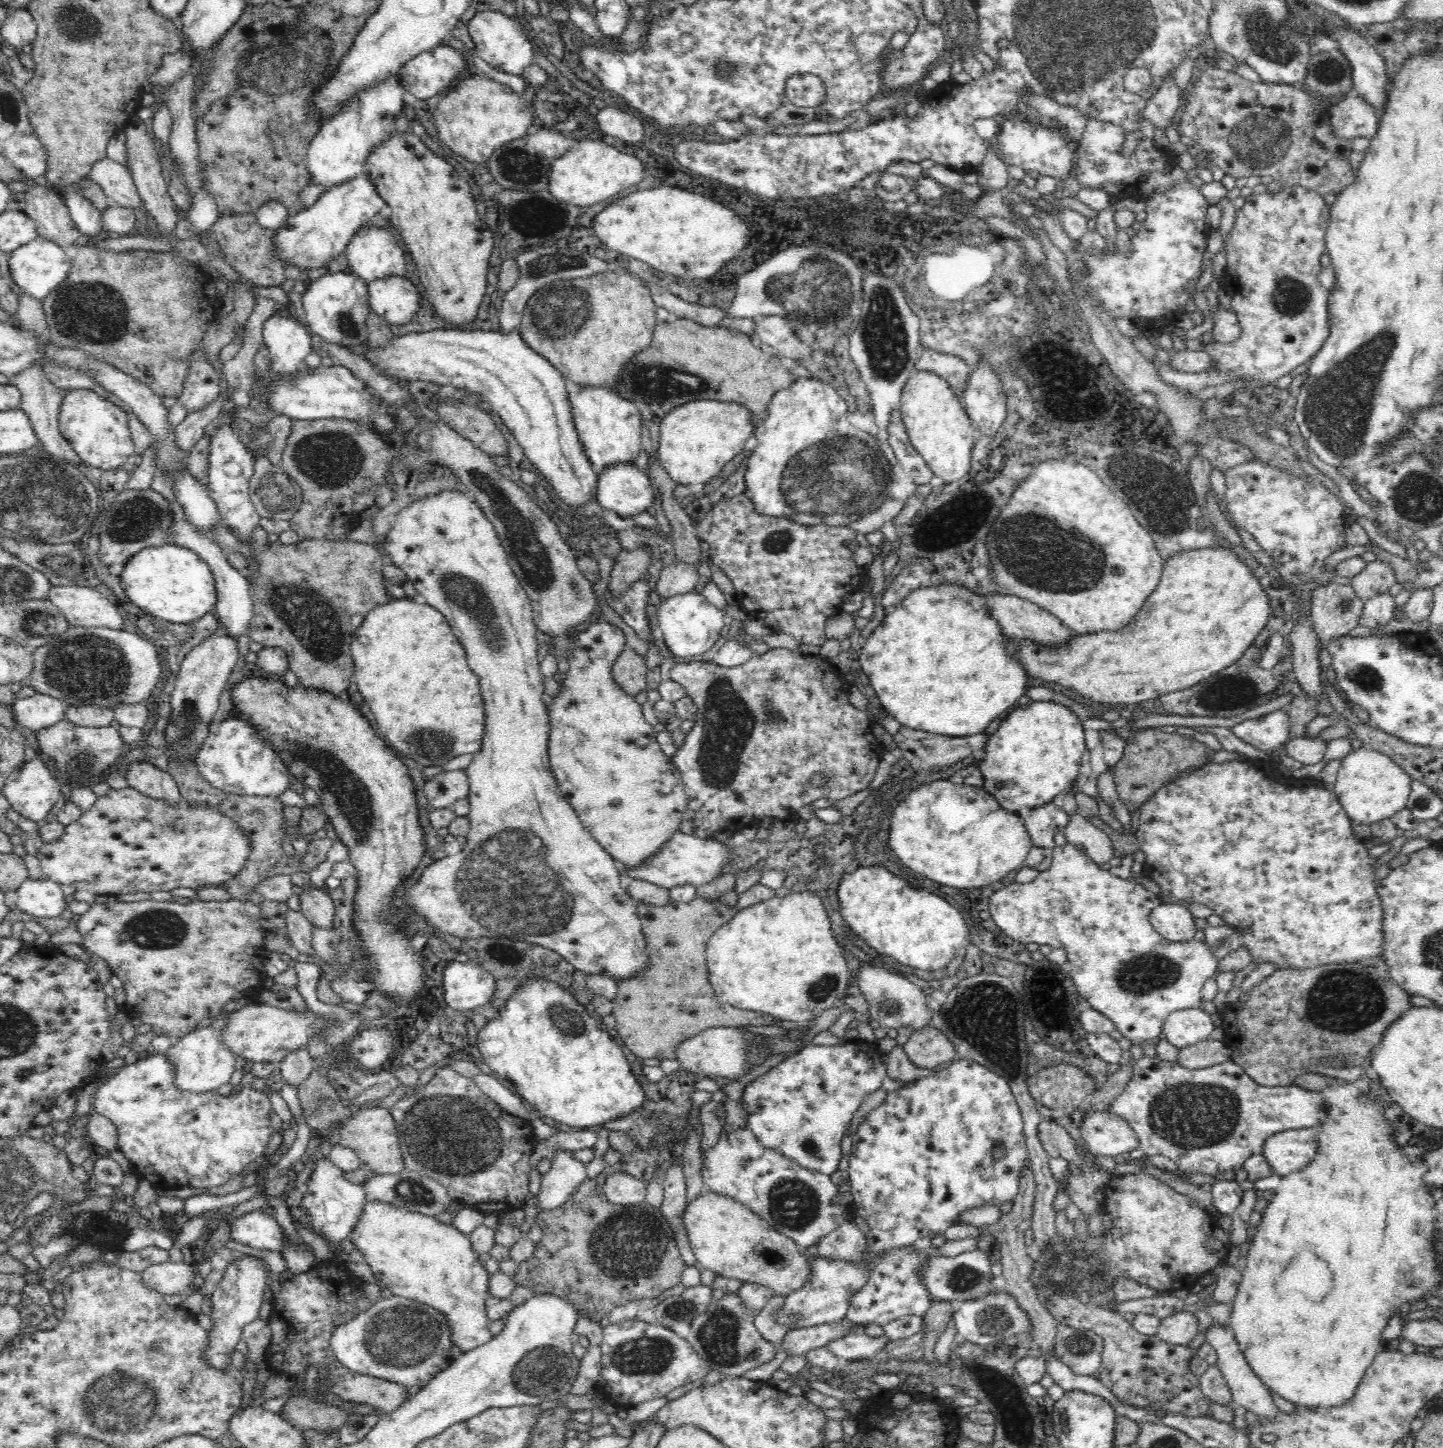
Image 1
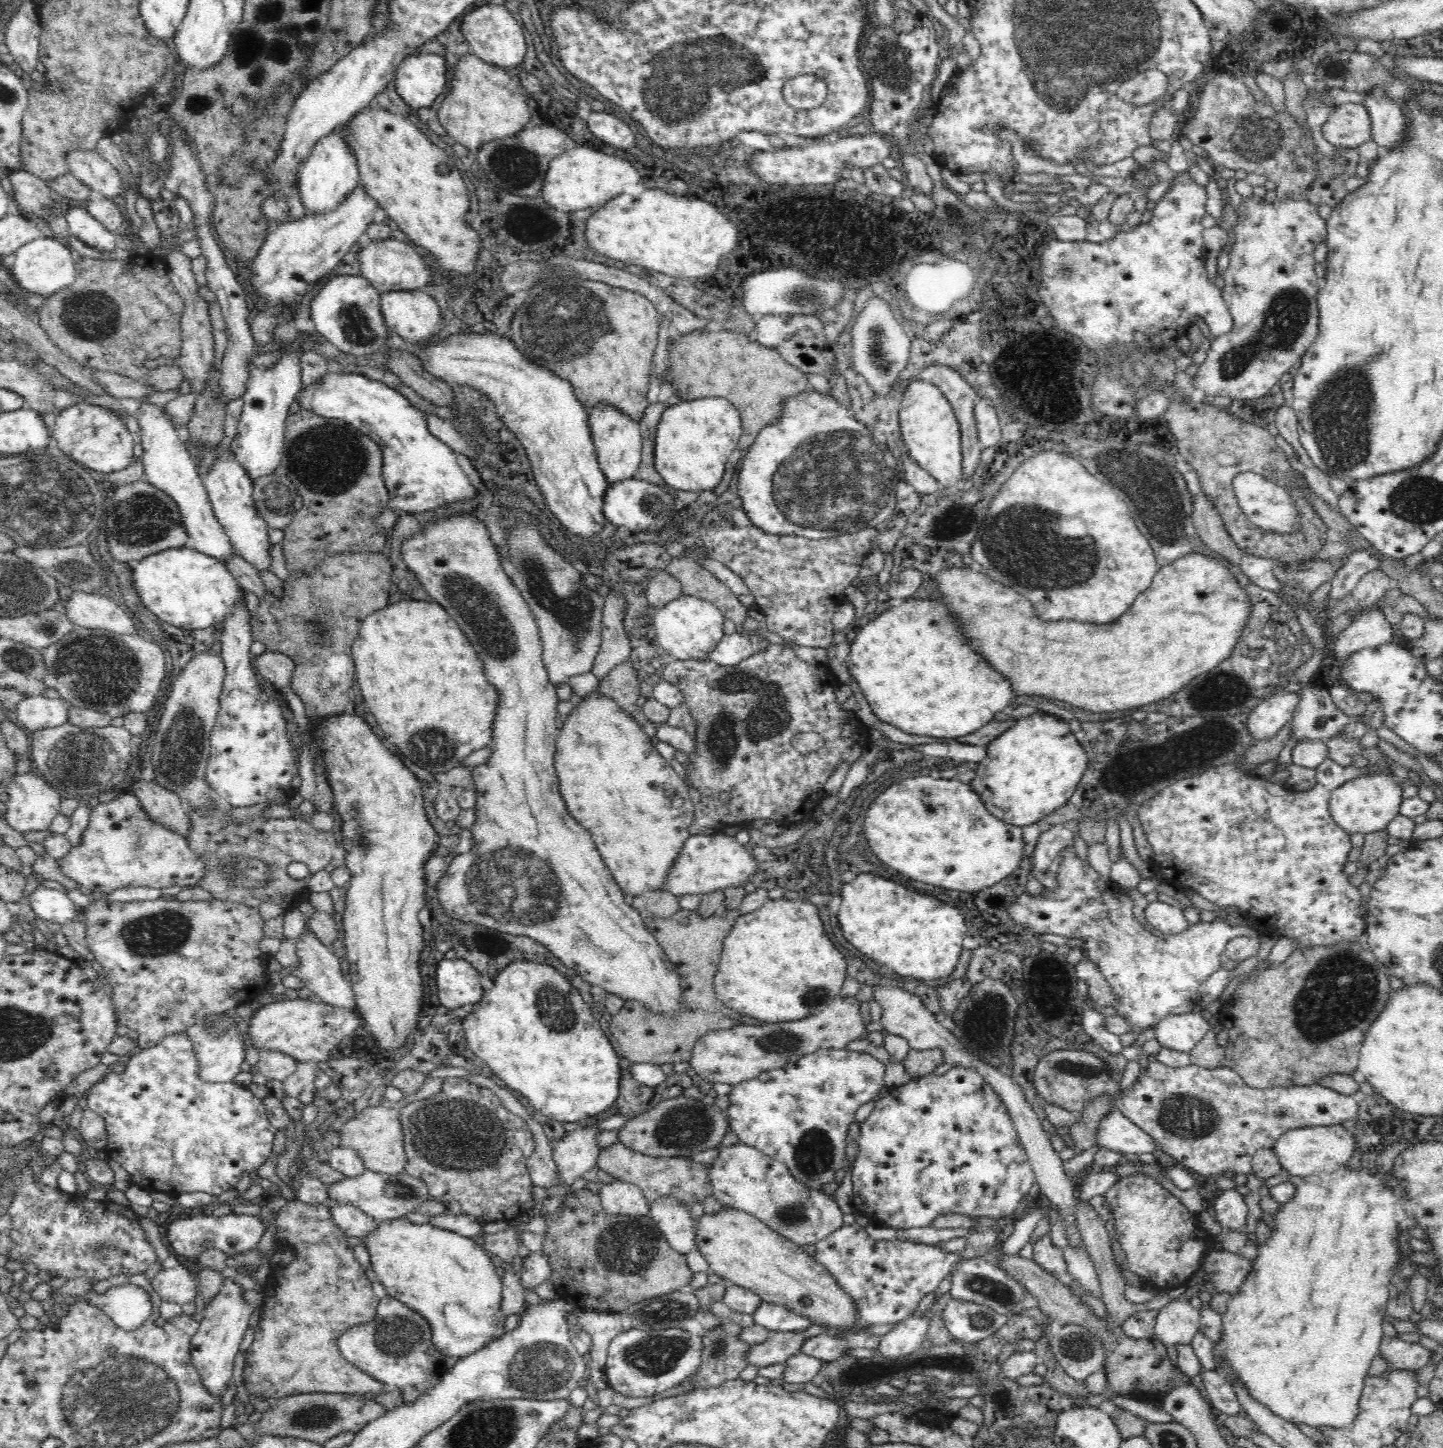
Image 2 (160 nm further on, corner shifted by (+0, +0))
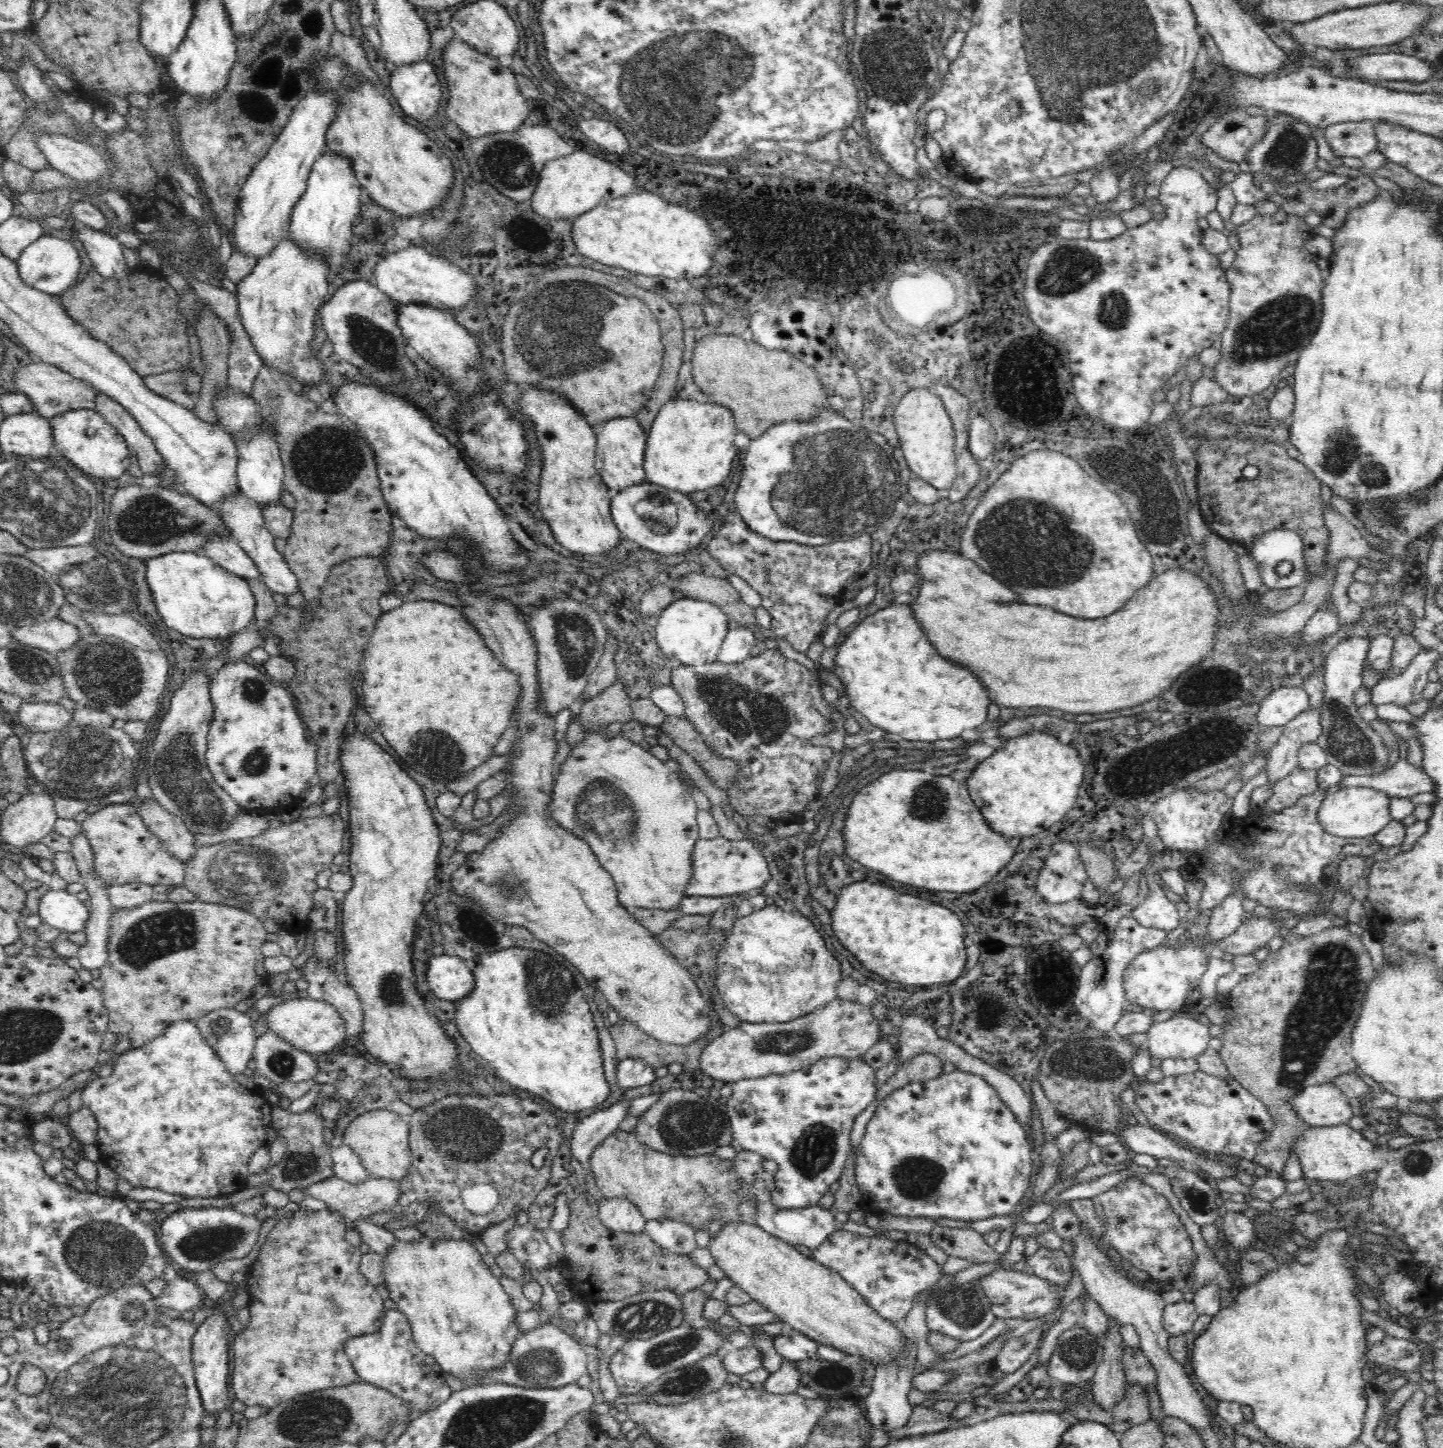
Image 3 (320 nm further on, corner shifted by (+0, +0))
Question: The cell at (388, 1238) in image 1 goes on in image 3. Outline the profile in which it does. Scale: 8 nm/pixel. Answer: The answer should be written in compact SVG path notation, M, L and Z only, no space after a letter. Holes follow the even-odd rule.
M422 1237L418 1242L397 1243L382 1255L382 1273L389 1298L402 1311L412 1327L416 1346L431 1356L446 1374L456 1376L464 1386L482 1385L482 1372L502 1368L510 1360L514 1340L522 1334L516 1323L517 1310L501 1282L490 1272L490 1267L472 1245L464 1239L438 1240Z

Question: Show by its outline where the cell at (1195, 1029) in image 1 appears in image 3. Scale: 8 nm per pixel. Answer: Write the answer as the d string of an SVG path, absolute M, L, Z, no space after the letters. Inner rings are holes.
M1173 1017L1166 1022L1156 1022L1147 1031L1148 1034L1148 1052L1152 1058L1194 1058L1200 1056L1206 1048L1209 1047L1211 1036L1209 1028L1201 1024L1197 1019L1183 1017Z

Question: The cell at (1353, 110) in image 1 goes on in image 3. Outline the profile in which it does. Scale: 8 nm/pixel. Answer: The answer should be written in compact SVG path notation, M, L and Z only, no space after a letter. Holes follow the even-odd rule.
M1372 120L1331 124L1325 129L1326 143L1340 158L1352 156L1362 159L1378 149L1375 126Z

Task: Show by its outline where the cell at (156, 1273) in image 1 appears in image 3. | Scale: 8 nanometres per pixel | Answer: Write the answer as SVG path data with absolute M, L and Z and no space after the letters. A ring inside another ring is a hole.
M178 1275L164 1287L159 1301L160 1306L183 1313L188 1310L197 1310L201 1298L202 1294L200 1294L197 1283L194 1284L194 1282Z

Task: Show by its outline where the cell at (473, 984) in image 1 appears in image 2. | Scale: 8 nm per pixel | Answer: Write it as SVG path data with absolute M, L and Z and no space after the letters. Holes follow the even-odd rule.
M440 960L436 970L438 998L446 1008L473 1005L472 1014L463 1020L462 1028L469 1047L491 1072L511 1090L520 1092L539 1114L563 1123L584 1123L605 1111L618 1100L620 1068L614 1042L606 1037L591 1003L584 1000L566 976L548 964L514 960L494 978L491 990L484 990L480 972L466 960Z

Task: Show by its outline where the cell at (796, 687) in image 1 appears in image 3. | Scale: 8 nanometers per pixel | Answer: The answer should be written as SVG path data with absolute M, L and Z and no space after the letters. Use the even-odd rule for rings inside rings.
M766 649L764 652L760 652L755 657L748 657L739 663L726 664L720 661L712 662L712 664L703 664L698 666L692 665L680 665L672 670L672 676L670 678L670 684L676 692L680 695L682 702L684 703L684 715L695 726L695 729L702 735L704 742L714 754L719 758L729 759L734 761L739 768L738 777L734 780L734 786L730 786L728 790L729 804L734 808L735 812L746 817L750 820L754 814L762 816L768 816L774 823L780 822L796 822L803 824L804 819L802 812L806 810L808 802L816 800L819 791L816 789L816 777L826 770L826 766L831 758L834 758L834 751L832 748L821 746L819 744L812 745L810 740L820 736L827 732L834 730L834 724L832 723L831 706L824 700L822 695L822 689L820 679L815 679L812 673L804 665L797 661L788 659L780 653L777 649Z

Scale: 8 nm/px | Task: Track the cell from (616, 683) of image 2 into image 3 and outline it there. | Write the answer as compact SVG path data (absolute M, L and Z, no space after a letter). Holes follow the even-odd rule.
M616 680L610 688L584 702L579 714L580 726L586 731L594 726L605 728L613 722L630 722L633 719L632 703L623 684Z

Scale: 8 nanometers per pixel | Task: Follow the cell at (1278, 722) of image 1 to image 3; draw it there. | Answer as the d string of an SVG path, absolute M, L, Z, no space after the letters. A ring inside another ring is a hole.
M1283 686L1271 692L1259 704L1257 721L1263 730L1284 726L1308 708L1308 694L1303 687Z

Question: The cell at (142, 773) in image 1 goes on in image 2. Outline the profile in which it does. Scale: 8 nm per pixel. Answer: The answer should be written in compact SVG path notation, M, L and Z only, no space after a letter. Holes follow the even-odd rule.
M136 780L130 790L138 797L147 815L164 828L188 837L190 817L182 808L182 801L177 794L155 782Z

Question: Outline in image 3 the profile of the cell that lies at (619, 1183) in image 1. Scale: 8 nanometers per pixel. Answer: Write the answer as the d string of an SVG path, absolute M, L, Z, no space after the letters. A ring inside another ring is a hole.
M606 1198L599 1204L599 1219L613 1232L640 1233L646 1219L640 1209L627 1198Z

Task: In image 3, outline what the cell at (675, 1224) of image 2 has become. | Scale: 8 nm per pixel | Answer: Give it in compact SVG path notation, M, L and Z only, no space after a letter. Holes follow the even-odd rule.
M648 1220L645 1232L662 1250L670 1254L690 1255L696 1250L696 1231L683 1220Z

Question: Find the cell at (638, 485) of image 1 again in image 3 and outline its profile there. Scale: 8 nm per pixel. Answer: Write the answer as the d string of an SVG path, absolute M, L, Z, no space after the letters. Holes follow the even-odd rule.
M648 482L619 492L611 500L611 515L622 537L660 556L678 556L695 549L698 551L704 538L713 530L715 517L712 511L702 510L689 495Z

